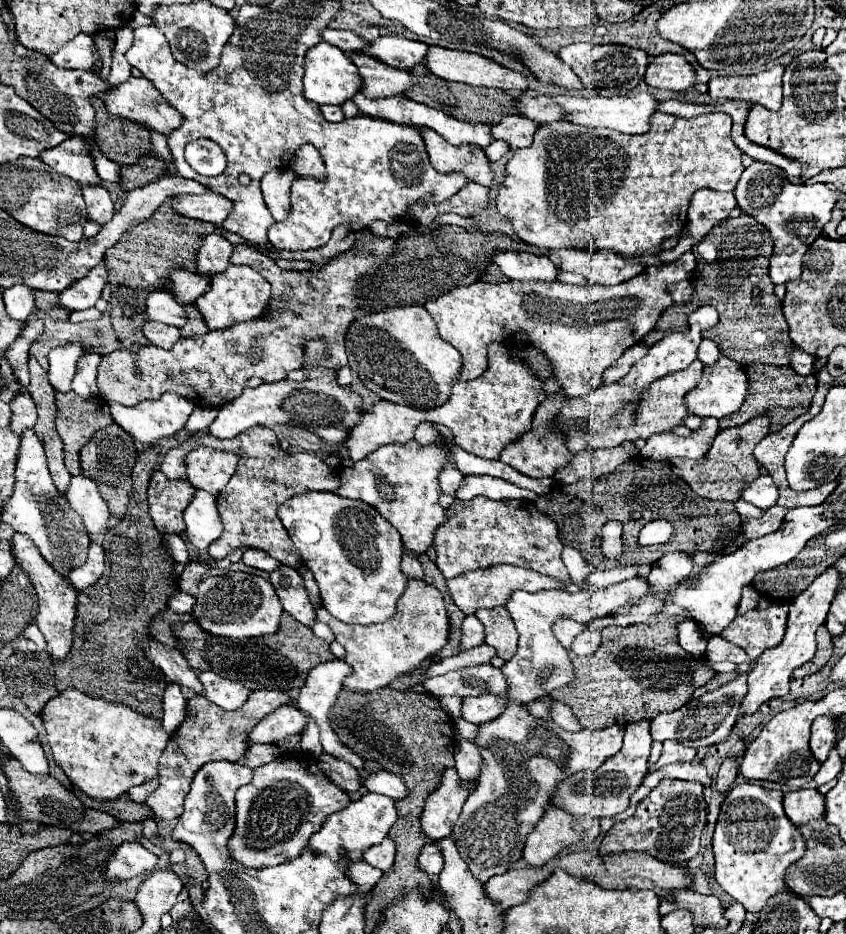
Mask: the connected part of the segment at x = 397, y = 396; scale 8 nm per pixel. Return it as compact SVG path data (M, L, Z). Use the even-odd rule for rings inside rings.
M401 306L401 308L385 308L385 310L371 310L367 314L363 314L361 318L357 316L353 320L353 324L349 326L347 330L347 336L345 336L345 350L347 350L347 356L349 356L349 366L351 370L359 376L359 380L363 382L365 388L369 388L371 392L375 392L379 398L383 400L389 400L389 402L395 402L395 404L405 404L405 406L413 406L413 408L435 408L435 406L441 406L447 402L449 394L451 394L451 386L455 382L455 376L457 376L457 370L461 370L461 356L459 356L459 350L449 346L441 336L439 336L439 330L437 330L437 324L433 320L433 316L423 308L423 306Z

